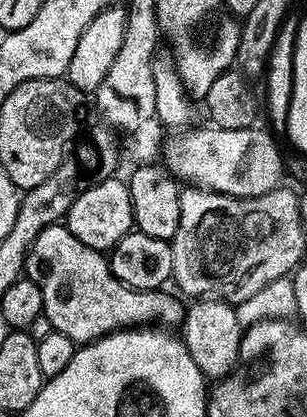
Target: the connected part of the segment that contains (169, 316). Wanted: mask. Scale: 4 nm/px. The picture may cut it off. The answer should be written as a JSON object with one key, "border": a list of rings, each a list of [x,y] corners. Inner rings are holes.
{"border":[[[64,224],[48,226],[42,232],[38,232],[38,240],[34,240],[34,244],[28,249],[28,259],[24,269],[26,277],[34,280],[38,288],[42,288],[43,313],[50,320],[52,329],[62,332],[62,336],[70,336],[70,340],[78,344],[95,342],[107,334],[115,334],[117,330],[148,328],[153,324],[159,324],[164,328],[176,328],[184,321],[186,306],[185,303],[179,302],[181,299],[175,293],[167,294],[169,291],[164,288],[135,290],[122,284],[122,280],[114,276],[111,261],[101,251],[82,244],[82,240],[78,240],[78,236],[70,233]]]}

